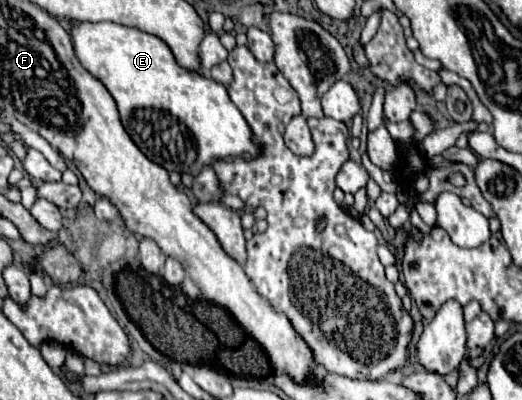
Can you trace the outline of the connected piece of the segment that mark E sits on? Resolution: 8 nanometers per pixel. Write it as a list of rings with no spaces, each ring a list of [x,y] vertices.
[[[70,20],[70,36],[76,58],[80,64],[108,88],[116,100],[122,126],[134,140],[134,144],[156,164],[164,166],[168,172],[188,172],[198,174],[204,164],[212,164],[218,158],[254,158],[258,148],[250,140],[250,128],[246,126],[244,116],[228,98],[228,92],[222,84],[204,78],[196,72],[180,68],[170,52],[170,48],[156,36],[146,34],[136,28],[126,28],[108,22],[76,22]]]

